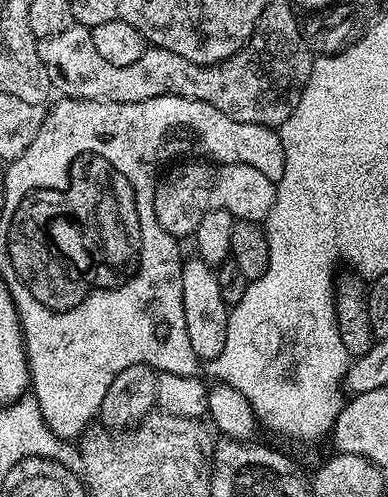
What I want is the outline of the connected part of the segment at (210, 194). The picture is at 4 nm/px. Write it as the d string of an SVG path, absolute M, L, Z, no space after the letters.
M183 163L172 169L163 179L160 178L155 187L155 216L174 239L186 240L194 236L197 225L205 213L213 213L213 209L221 209L234 215L236 219L248 219L257 224L266 220L273 209L276 180L265 177L261 169L253 169L253 165L240 163Z

